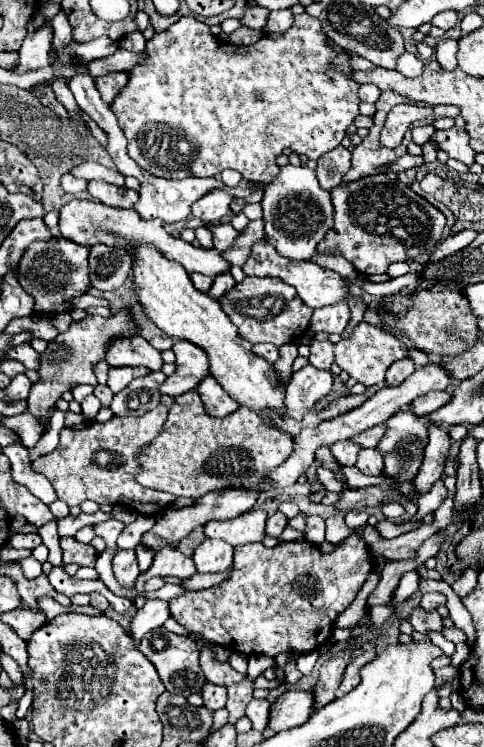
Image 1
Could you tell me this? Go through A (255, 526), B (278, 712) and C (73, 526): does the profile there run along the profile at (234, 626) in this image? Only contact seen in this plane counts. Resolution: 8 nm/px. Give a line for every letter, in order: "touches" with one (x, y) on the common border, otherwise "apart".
A: touches (247, 543)
B: apart
C: apart

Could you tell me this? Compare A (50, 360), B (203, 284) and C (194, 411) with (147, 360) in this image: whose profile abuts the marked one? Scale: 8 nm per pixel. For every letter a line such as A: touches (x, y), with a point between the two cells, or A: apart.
A: touches (115, 339)
B: apart
C: apart

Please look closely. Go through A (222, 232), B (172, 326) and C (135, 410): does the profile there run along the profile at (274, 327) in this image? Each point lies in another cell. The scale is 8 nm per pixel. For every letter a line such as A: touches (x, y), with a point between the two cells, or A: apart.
A: apart
B: touches (234, 324)
C: apart

